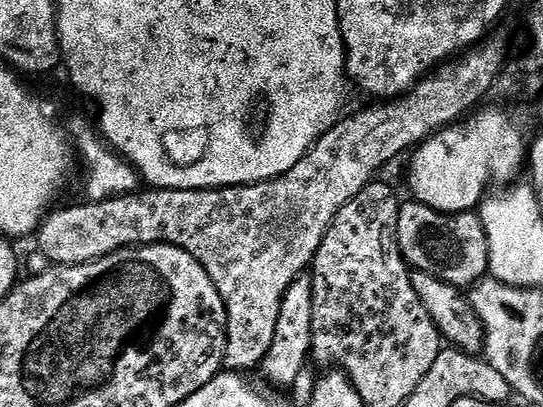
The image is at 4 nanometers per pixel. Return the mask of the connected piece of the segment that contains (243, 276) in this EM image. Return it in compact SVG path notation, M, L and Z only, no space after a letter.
M493 31L491 35L481 40L471 50L457 55L455 58L447 61L443 66L435 69L431 74L425 76L423 80L416 83L415 88L411 92L399 98L389 99L387 102L373 103L376 104L373 108L364 108L361 112L354 113L353 116L345 115L343 118L337 120L336 125L329 132L324 133L309 148L308 153L298 162L298 166L294 166L286 175L279 176L277 180L263 180L257 184L243 184L242 186L234 186L233 188L199 188L198 190L157 188L155 190L147 190L148 192L140 190L132 192L129 196L114 196L110 200L93 200L91 202L83 202L84 204L72 204L69 208L58 209L59 207L57 207L55 210L49 211L48 215L44 217L44 221L40 223L39 228L36 229L34 233L34 241L36 240L35 247L47 258L49 265L59 266L61 268L78 266L86 262L94 262L98 258L106 258L110 254L114 254L123 248L135 248L145 244L173 244L175 248L186 250L204 267L206 274L210 274L214 286L220 291L220 297L222 298L224 309L228 315L228 341L226 342L226 350L224 351L224 368L237 374L248 374L251 368L253 370L259 369L260 363L264 361L266 354L270 350L270 342L274 342L274 326L278 326L278 309L282 307L282 298L286 294L286 290L290 290L290 282L294 282L309 271L313 258L318 254L318 246L322 246L322 238L326 238L326 230L334 222L338 210L342 210L342 206L346 206L346 202L350 202L356 197L366 185L373 183L379 177L376 175L395 156L402 155L404 151L407 153L409 150L415 149L417 146L423 144L428 137L433 136L435 132L440 132L443 128L449 128L457 122L463 121L469 113L479 109L485 103L483 100L487 96L490 96L490 93L495 89L496 79L499 78L501 70L504 69L504 65L510 59L507 34L504 32L495 32Z

